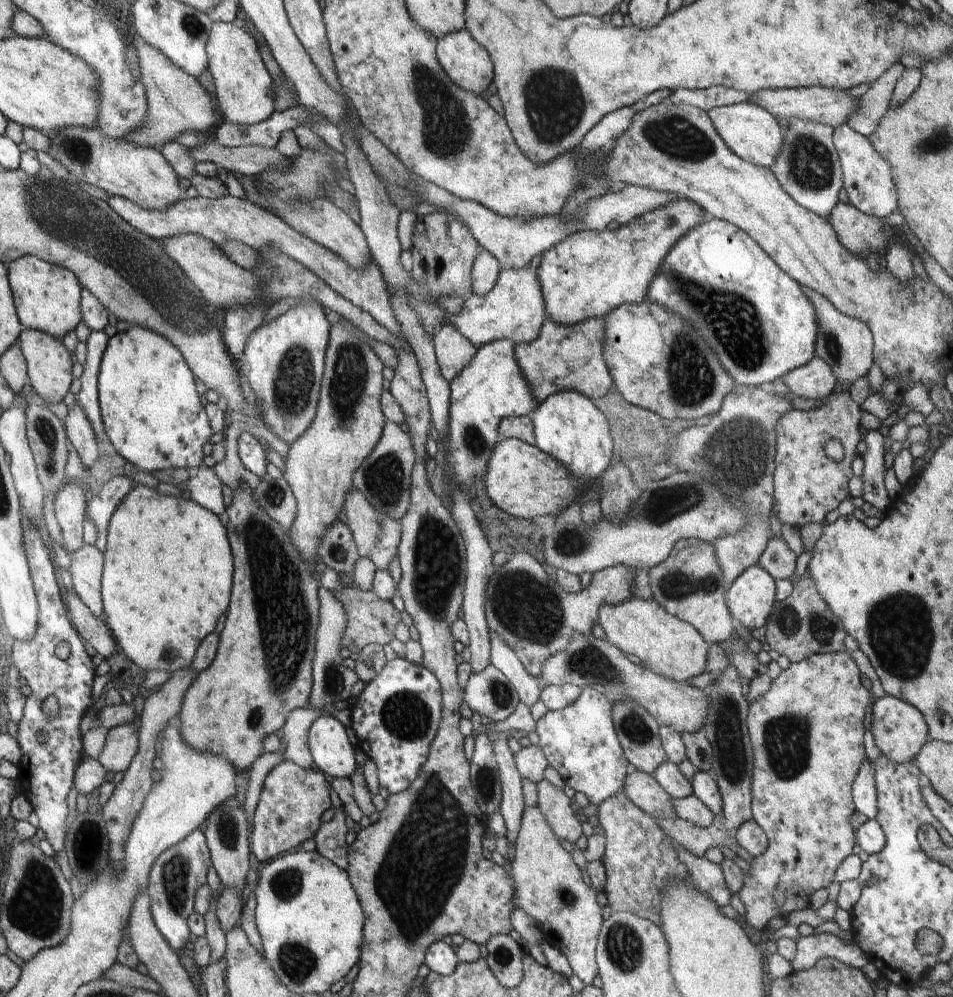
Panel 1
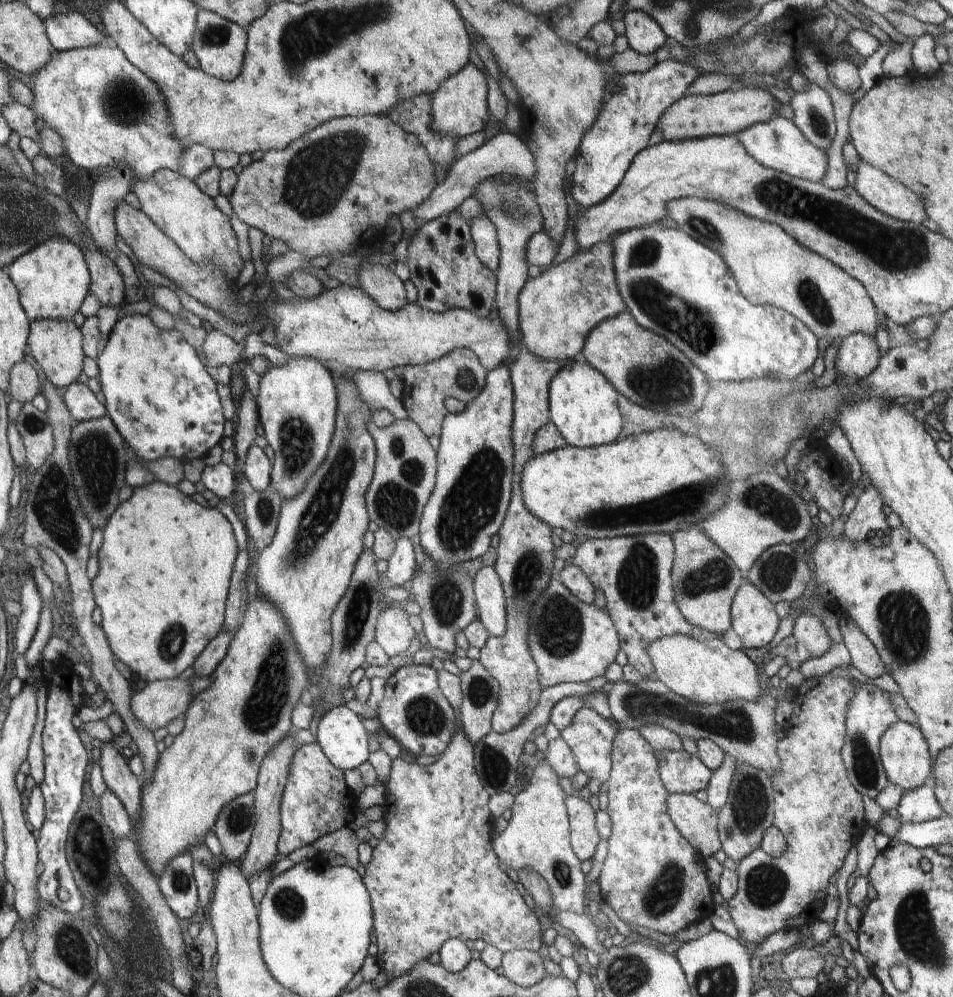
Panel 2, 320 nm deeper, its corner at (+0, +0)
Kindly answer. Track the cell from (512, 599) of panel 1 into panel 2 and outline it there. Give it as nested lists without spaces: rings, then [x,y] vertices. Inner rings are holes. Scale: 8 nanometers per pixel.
[[[553,575],[532,604],[528,618],[528,650],[538,670],[541,689],[563,683],[588,682],[604,677],[608,666],[616,661],[621,650],[618,634],[608,610],[585,604],[564,587],[561,578]]]

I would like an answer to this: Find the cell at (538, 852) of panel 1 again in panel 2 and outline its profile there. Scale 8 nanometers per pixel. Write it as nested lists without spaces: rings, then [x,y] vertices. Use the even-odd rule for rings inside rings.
[[[538,736],[534,740],[539,756],[538,766],[532,770],[530,782],[520,791],[515,792],[512,806],[512,819],[506,830],[494,836],[493,848],[499,860],[516,872],[521,868],[532,868],[540,874],[550,889],[552,906],[556,911],[572,912],[584,915],[585,906],[585,874],[581,870],[581,861],[572,851],[570,844],[570,824],[566,810],[566,798],[558,782],[558,774],[548,766],[543,757],[548,748],[546,736]]]

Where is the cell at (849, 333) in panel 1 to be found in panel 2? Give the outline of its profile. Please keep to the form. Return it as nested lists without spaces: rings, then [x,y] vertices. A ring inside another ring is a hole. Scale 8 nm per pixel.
[[[698,198],[672,200],[666,210],[666,216],[672,218],[688,237],[706,244],[724,258],[732,270],[742,301],[786,310],[817,340],[828,337],[843,339],[852,334],[875,338],[880,313],[864,286],[840,266],[804,248],[779,225],[757,220],[723,203]]]

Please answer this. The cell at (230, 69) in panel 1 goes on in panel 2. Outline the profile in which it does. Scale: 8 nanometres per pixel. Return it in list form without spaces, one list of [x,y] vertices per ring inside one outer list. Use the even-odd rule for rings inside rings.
[[[199,10],[196,22],[196,34],[192,42],[193,54],[198,58],[200,70],[218,78],[222,82],[232,82],[240,76],[245,63],[248,34],[234,22],[212,14],[208,10]]]

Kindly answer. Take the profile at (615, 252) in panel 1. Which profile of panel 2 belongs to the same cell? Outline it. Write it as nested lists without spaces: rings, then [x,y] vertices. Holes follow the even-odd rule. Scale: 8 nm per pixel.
[[[612,242],[594,244],[590,250],[576,252],[566,262],[550,266],[536,278],[528,278],[518,296],[519,333],[523,346],[544,360],[573,360],[581,357],[586,337],[600,322],[626,312],[624,298],[620,296],[614,272],[614,248]]]

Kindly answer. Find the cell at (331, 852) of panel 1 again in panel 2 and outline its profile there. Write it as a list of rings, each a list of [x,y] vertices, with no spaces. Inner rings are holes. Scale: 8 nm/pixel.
[[[345,827],[318,838],[312,846],[319,851],[319,854],[323,852],[335,852],[339,854],[345,858],[347,866],[356,870],[360,864],[357,852],[359,844],[360,842],[355,832]]]

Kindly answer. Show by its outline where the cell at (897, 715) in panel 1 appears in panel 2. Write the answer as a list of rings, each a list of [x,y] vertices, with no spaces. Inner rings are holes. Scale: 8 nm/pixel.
[[[899,721],[884,730],[879,741],[879,756],[888,781],[900,786],[904,791],[923,786],[926,778],[932,772],[928,742],[926,742],[922,730],[918,726],[908,724],[908,722]]]

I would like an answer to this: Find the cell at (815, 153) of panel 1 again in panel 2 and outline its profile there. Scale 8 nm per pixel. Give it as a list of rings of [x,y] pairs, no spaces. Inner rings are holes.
[[[808,84],[804,92],[792,94],[790,108],[794,111],[796,128],[816,148],[828,151],[836,135],[832,100],[818,84]]]

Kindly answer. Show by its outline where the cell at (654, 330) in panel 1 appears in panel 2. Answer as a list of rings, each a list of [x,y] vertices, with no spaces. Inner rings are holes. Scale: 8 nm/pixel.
[[[628,310],[600,322],[586,337],[580,358],[598,370],[614,386],[614,390],[630,402],[648,408],[652,412],[666,413],[668,416],[676,415],[680,419],[690,418],[692,414],[696,414],[704,405],[709,390],[707,377],[680,350],[662,336],[641,328]]]

